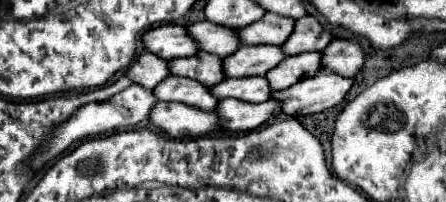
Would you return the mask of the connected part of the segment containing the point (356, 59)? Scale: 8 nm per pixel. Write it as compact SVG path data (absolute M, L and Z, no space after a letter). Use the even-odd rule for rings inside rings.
M332 40L322 52L324 70L332 70L338 76L352 78L364 64L364 52L354 40Z

